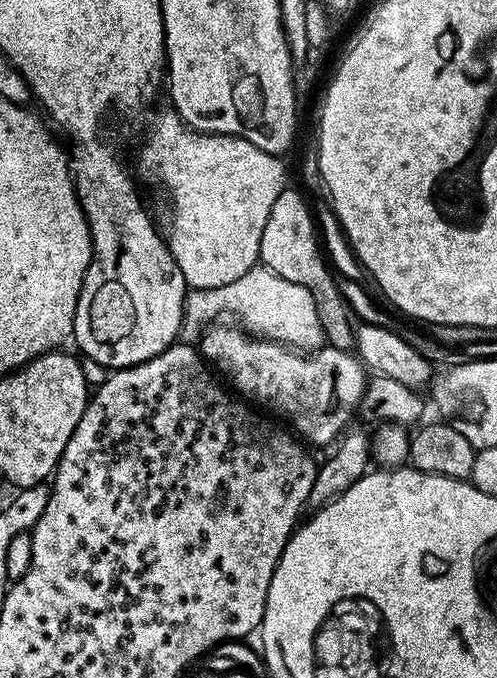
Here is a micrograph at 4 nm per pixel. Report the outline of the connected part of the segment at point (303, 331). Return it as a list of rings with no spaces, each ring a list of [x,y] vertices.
[[[257,266],[246,270],[242,278],[234,278],[234,282],[226,282],[226,286],[191,289],[184,300],[179,339],[195,345],[203,336],[204,329],[227,317],[224,316],[227,312],[248,335],[261,340],[287,344],[293,350],[319,350],[325,347],[322,322],[318,322],[318,310],[314,306],[314,298],[310,298],[310,290],[306,290],[306,286],[286,282],[286,278],[278,278],[278,274],[269,268]]]

